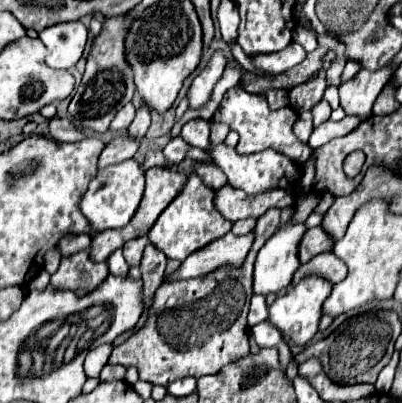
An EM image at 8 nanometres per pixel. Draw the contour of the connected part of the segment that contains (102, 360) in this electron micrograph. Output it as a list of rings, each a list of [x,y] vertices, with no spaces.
[[[100,345],[98,349],[92,349],[92,351],[86,355],[86,361],[84,361],[84,373],[86,373],[88,379],[100,375],[102,367],[108,363],[110,351],[112,351],[112,345]]]

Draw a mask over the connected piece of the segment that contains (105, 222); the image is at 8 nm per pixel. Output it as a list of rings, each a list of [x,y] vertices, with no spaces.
[[[128,159],[118,165],[108,165],[106,169],[98,169],[86,193],[82,195],[78,207],[82,209],[82,215],[90,221],[90,227],[96,235],[106,229],[118,229],[128,225],[140,205],[142,193],[144,193],[144,171],[134,159]]]

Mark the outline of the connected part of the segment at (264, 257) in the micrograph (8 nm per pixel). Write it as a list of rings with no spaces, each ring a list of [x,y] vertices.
[[[290,219],[286,225],[282,225],[282,227],[264,243],[264,247],[258,251],[256,265],[254,265],[254,293],[258,293],[258,295],[278,293],[278,291],[286,289],[286,287],[292,283],[292,277],[294,277],[296,269],[300,267],[298,245],[300,245],[304,233],[306,233],[306,225],[304,225],[304,223],[292,223],[292,219]]]

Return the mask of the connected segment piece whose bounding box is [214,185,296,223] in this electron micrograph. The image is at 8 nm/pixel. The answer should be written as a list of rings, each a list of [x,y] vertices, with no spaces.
[[[226,185],[226,187],[222,187],[222,189],[218,189],[216,191],[216,207],[218,207],[218,211],[228,219],[228,221],[238,221],[238,219],[244,219],[244,217],[262,217],[270,207],[280,207],[280,209],[284,209],[284,207],[290,207],[290,205],[295,204],[295,196],[284,189],[273,189],[258,194],[254,197],[248,196],[244,191],[240,189],[232,189],[230,185]]]

